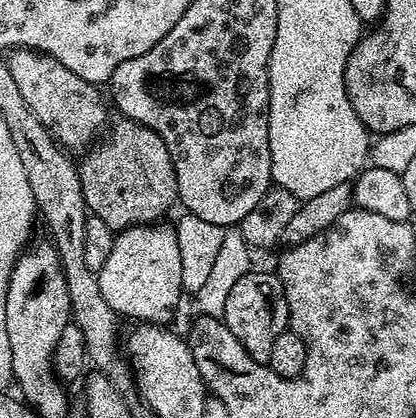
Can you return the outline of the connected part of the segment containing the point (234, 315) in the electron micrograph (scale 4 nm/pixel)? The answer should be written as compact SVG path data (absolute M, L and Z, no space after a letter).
M251 271L231 287L231 295L227 295L227 307L223 324L231 331L231 335L243 350L244 356L262 363L268 362L271 347L275 339L290 328L289 309L291 302L287 299L280 276L273 273L257 273Z

